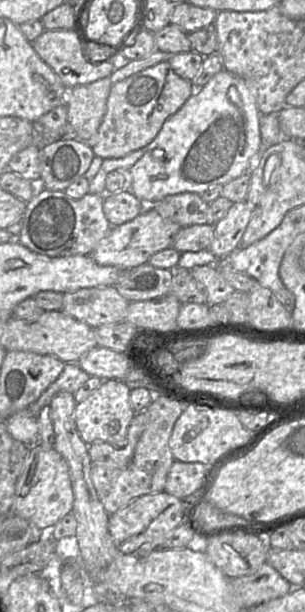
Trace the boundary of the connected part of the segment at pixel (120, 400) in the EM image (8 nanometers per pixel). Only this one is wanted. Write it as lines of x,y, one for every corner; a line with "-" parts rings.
103,380
101,386
75,406
75,423
82,440
87,444
106,442
116,448
127,444
128,427
135,416
130,402
130,389
122,380

